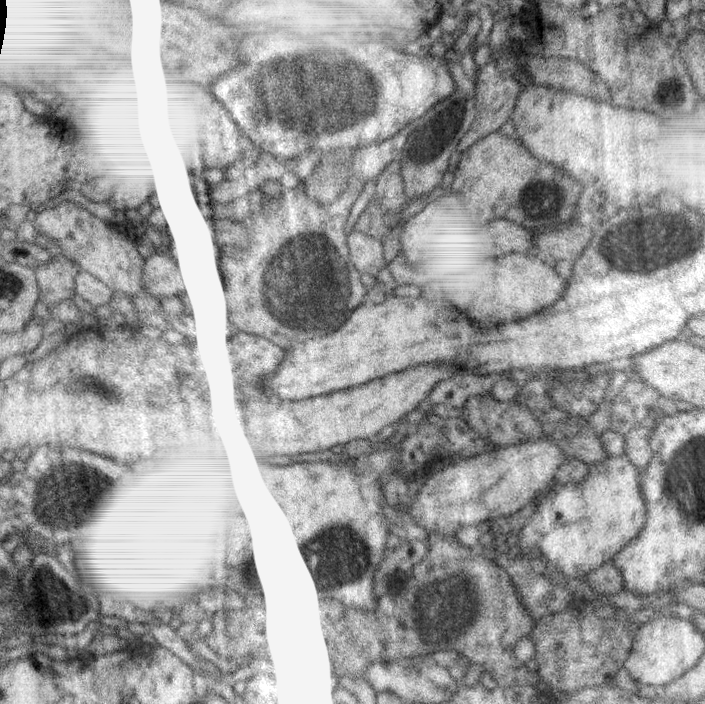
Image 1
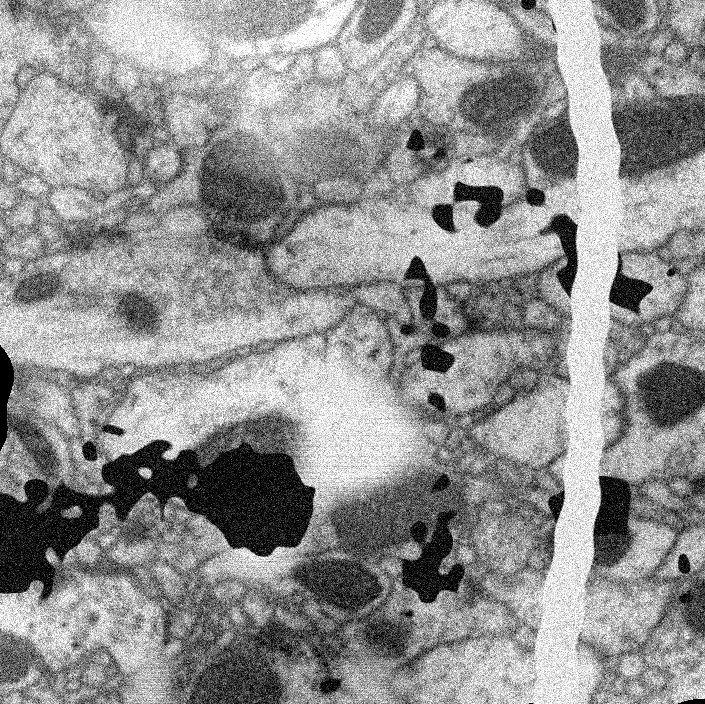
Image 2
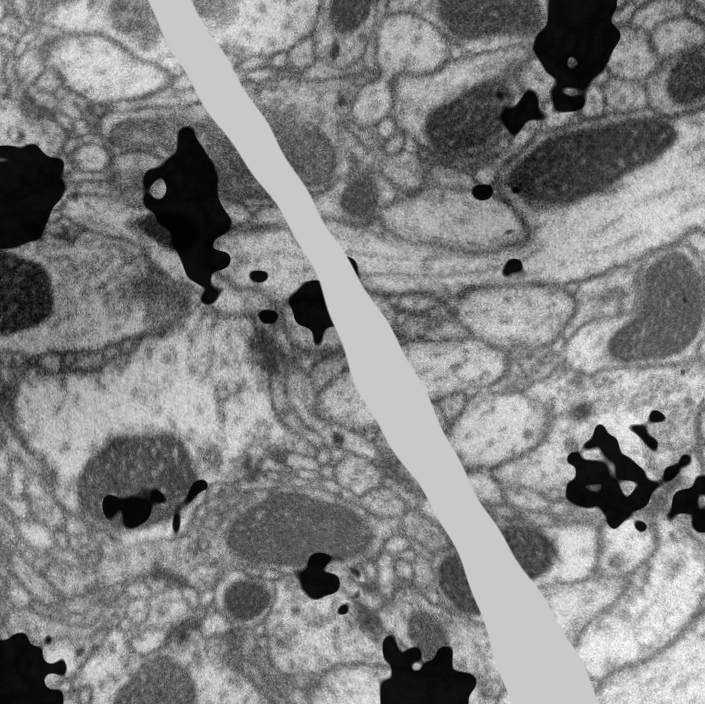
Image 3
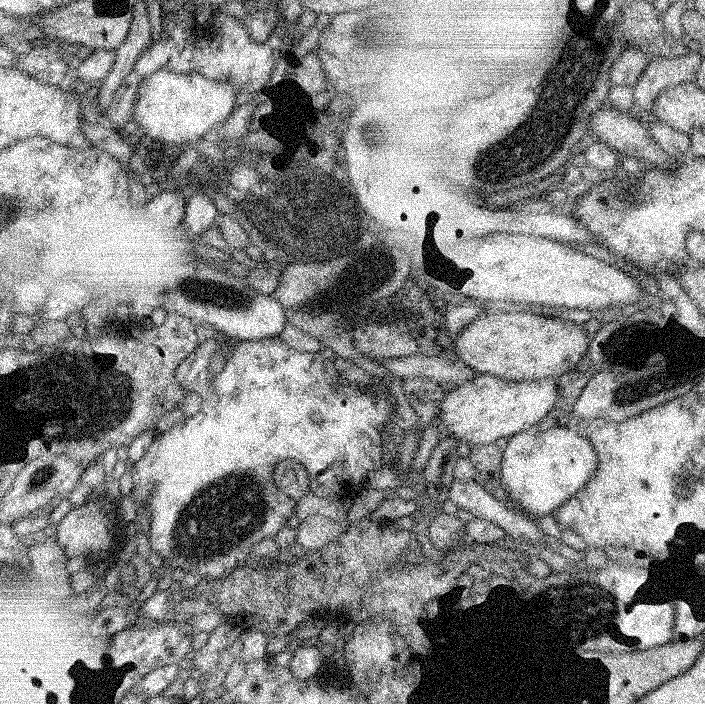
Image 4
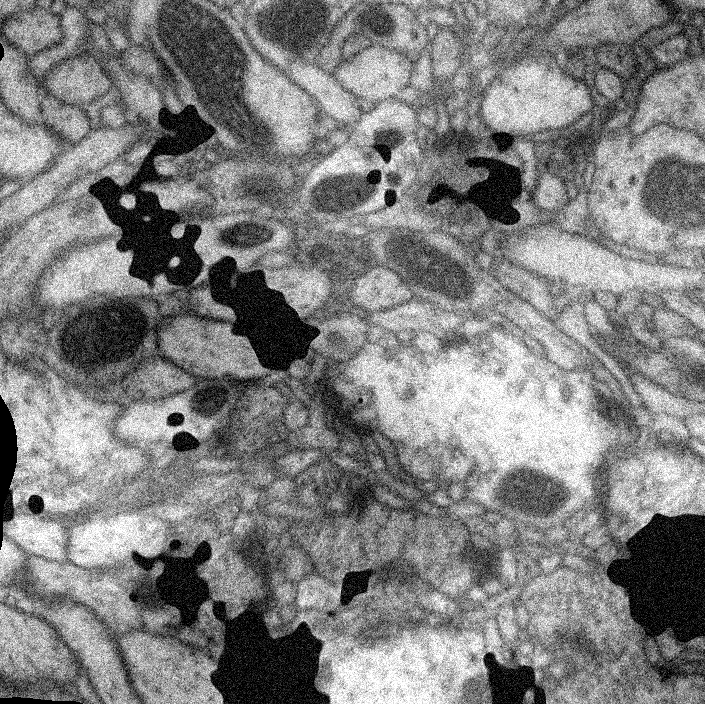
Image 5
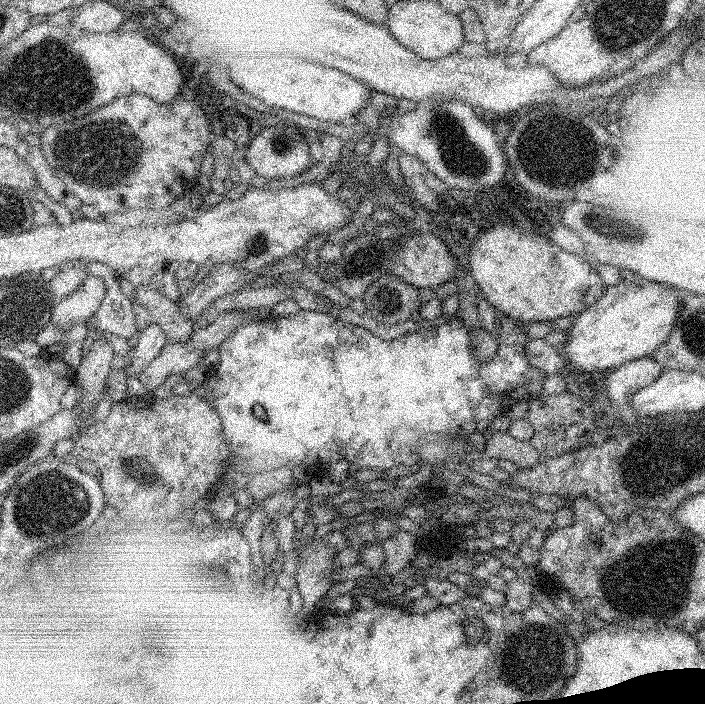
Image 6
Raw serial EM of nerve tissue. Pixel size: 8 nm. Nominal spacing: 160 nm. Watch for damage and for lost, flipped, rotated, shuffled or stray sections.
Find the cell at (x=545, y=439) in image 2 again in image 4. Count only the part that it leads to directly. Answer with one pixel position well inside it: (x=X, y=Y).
(x=535, y=470)

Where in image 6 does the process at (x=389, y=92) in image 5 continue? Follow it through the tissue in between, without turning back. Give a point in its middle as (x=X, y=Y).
(x=422, y=27)

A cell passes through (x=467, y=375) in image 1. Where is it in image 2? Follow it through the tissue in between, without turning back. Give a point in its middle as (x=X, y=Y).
(x=391, y=297)

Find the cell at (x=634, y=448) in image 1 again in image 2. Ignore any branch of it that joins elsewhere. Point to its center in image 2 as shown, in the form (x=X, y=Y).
(x=612, y=343)

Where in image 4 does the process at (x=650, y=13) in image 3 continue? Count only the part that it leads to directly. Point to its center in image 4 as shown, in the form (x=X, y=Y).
(x=660, y=73)

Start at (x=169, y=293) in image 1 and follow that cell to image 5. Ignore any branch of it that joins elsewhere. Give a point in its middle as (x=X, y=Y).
(x=551, y=194)

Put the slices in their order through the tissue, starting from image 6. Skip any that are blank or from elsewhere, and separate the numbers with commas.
6, 5, 4, 3, 2, 1

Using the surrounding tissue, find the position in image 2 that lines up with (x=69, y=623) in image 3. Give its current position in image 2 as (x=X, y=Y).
(x=157, y=585)

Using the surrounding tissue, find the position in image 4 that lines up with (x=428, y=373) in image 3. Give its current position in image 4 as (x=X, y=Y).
(x=459, y=423)

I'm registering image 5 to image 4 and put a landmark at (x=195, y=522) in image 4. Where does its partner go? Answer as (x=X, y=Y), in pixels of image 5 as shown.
(x=558, y=501)

